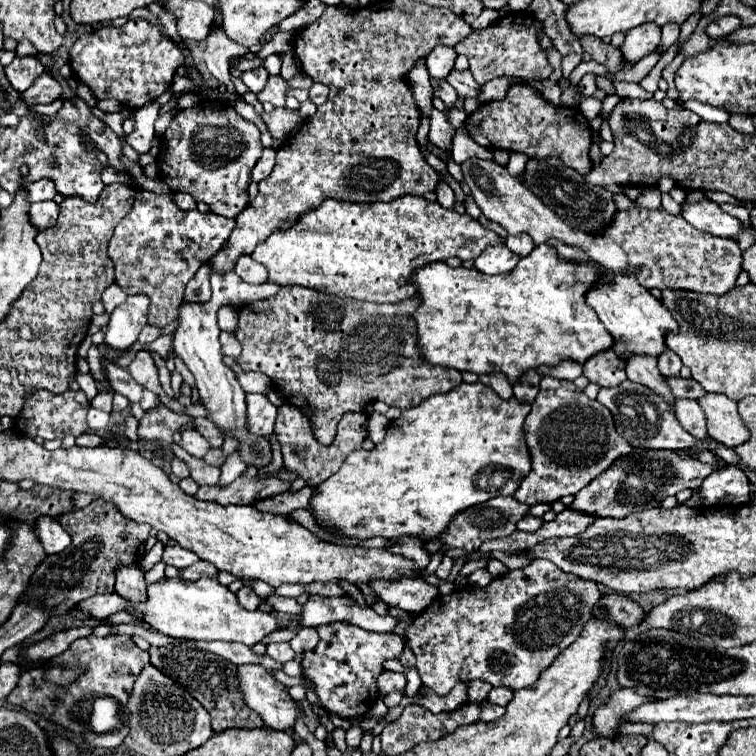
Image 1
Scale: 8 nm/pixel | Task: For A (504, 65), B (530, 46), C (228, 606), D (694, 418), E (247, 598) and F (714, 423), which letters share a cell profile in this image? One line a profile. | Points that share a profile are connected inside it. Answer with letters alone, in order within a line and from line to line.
A B
C
D
E
F

